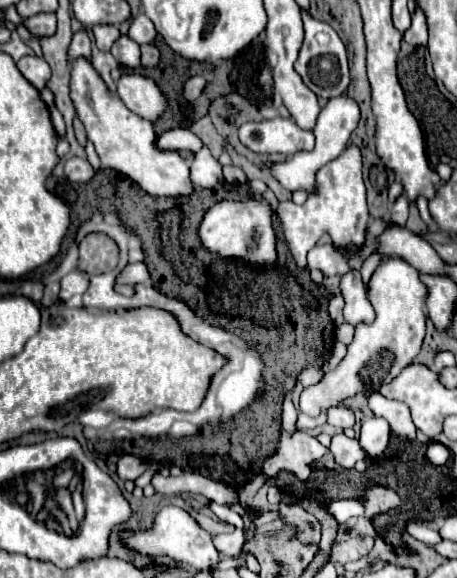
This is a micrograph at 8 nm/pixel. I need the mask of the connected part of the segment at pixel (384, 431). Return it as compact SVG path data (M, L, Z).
M368 418L362 424L358 442L368 458L382 456L384 450L388 448L388 440L390 440L390 428L384 418Z

